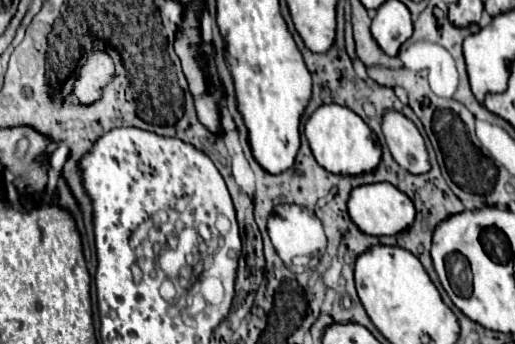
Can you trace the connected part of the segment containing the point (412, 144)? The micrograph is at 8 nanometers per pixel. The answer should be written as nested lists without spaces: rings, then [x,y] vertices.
[[[387,109],[381,117],[381,129],[393,159],[407,171],[419,175],[429,171],[429,157],[421,133],[403,113]]]

